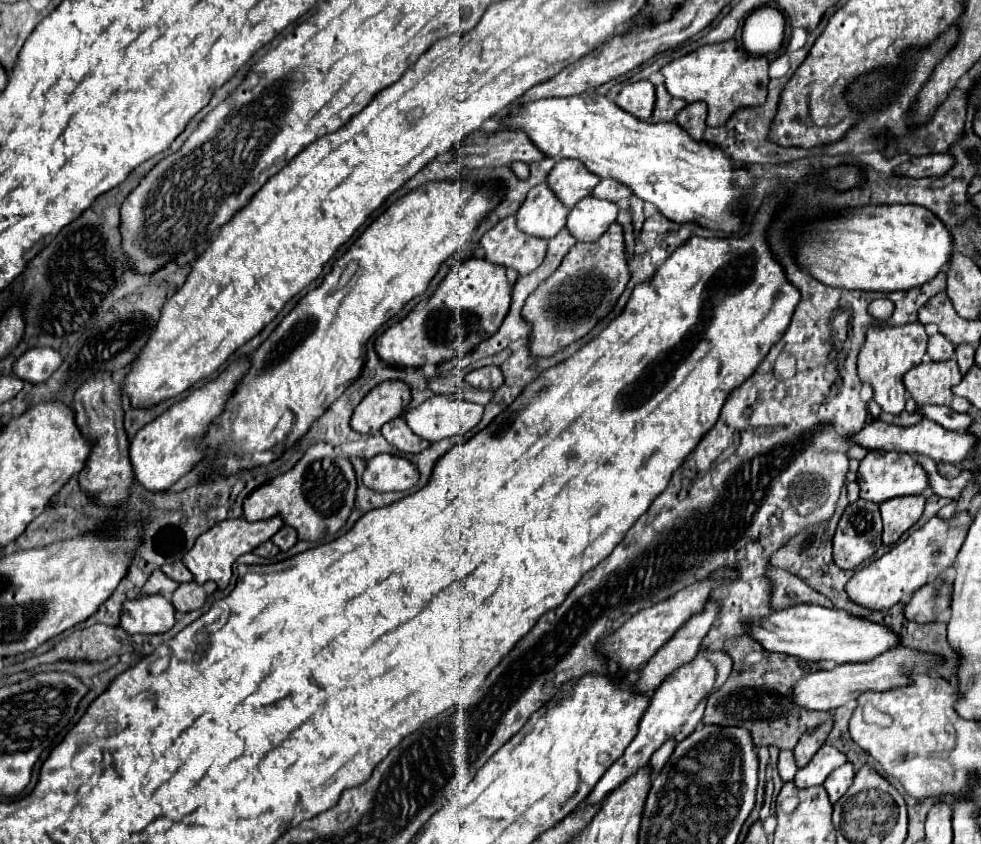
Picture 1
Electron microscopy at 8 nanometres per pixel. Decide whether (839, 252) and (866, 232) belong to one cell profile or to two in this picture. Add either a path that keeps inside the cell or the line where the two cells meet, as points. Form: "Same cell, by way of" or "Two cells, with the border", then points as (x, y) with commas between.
Same cell, by way of (857, 247)

